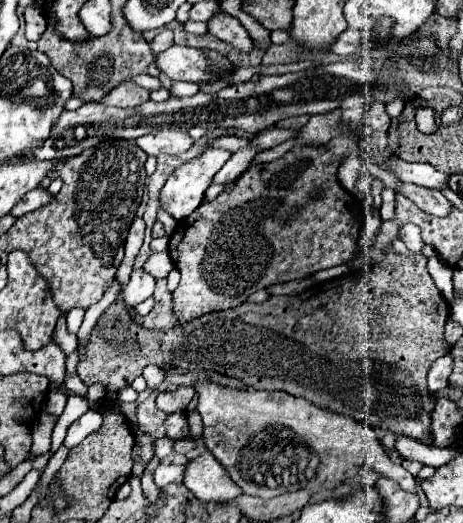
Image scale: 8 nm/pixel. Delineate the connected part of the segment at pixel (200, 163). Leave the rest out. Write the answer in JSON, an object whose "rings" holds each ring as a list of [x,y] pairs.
{"rings":[[[210,148],[200,158],[194,158],[174,170],[160,190],[160,210],[168,212],[176,220],[182,220],[194,212],[200,206],[214,174],[224,166],[228,158],[230,152]]]}

